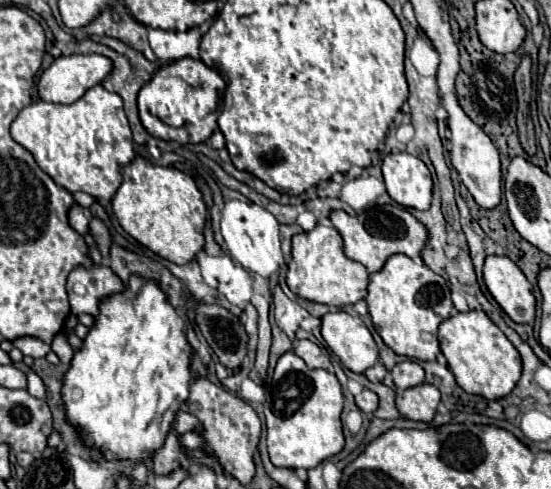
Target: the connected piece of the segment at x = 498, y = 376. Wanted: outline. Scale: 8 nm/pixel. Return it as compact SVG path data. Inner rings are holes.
M469 310L465 314L453 312L439 326L441 352L447 358L449 370L455 374L457 384L467 394L477 394L487 400L499 400L513 392L521 378L523 360L509 338L491 322L481 310Z

